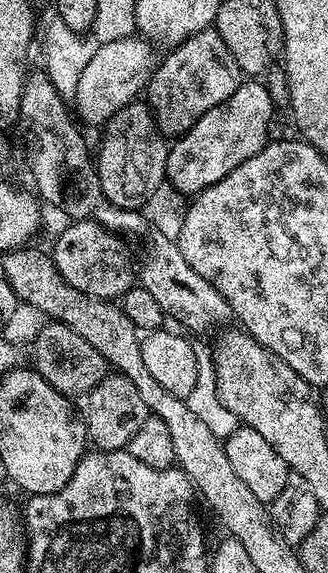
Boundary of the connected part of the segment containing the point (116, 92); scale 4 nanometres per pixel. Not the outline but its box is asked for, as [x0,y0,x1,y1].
[72,36,151,123]

